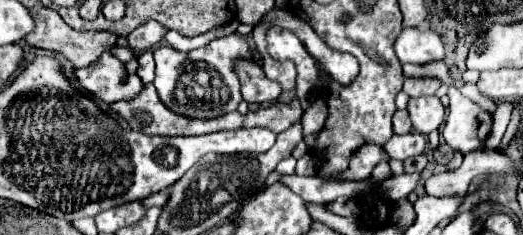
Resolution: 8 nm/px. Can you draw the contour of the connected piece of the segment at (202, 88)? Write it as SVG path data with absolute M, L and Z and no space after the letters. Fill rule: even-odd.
M237 34L213 40L205 48L179 52L171 46L161 46L153 52L155 64L155 80L153 86L157 88L159 100L175 114L185 118L219 118L229 114L241 102L239 80L233 72L233 58L251 58L247 42L243 42Z

